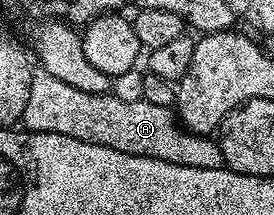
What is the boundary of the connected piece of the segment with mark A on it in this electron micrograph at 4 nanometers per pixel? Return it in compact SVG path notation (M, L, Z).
M39 68L31 75L29 84L29 101L25 104L25 112L21 119L28 130L37 132L57 132L61 136L73 136L77 140L85 140L89 144L101 144L105 148L113 148L117 152L129 152L133 156L149 156L157 160L169 160L169 164L185 164L189 168L224 168L223 153L218 141L205 134L194 134L179 121L174 109L161 104L148 102L126 102L117 100L112 94L90 94L81 92L81 88L73 88L73 84L65 84L65 80L57 80L57 76L49 76Z

